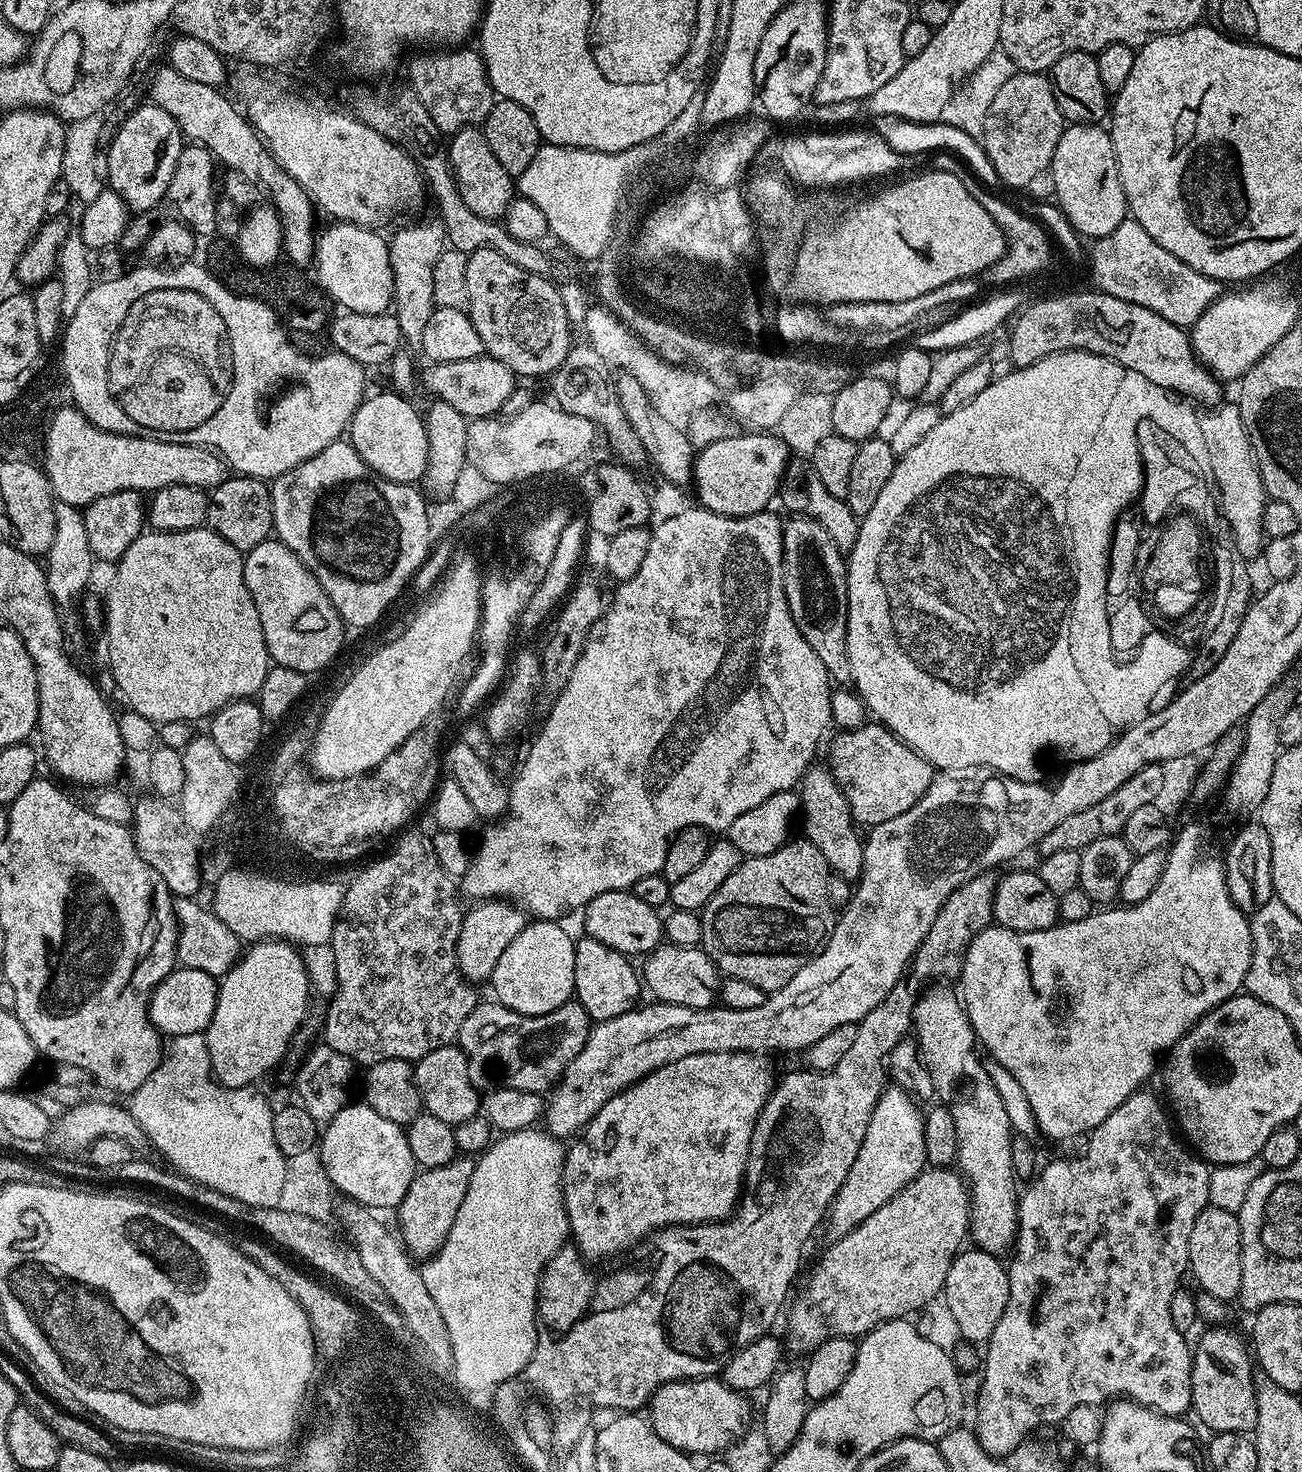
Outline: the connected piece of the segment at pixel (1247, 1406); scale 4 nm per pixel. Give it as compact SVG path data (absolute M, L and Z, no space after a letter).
M1212 1326L1194 1344L1192 1354L1191 1411L1209 1428L1209 1433L1251 1433L1258 1422L1254 1398L1254 1356L1249 1345L1229 1326Z

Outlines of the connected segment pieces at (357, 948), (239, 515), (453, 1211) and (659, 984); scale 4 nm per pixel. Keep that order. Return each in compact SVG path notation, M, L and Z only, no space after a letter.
M404 830L399 833L398 839L395 841L396 849L393 852L385 854L381 860L376 860L373 864L368 864L356 877L353 878L349 884L346 884L344 888L344 901L340 903L340 915L336 918L336 925L332 931L332 938L330 941L330 949L332 948L332 956L336 959L336 993L332 996L332 1001L328 1004L328 1013L324 1016L324 1036L322 1036L323 1043L328 1044L334 1050L338 1050L338 1054L346 1054L346 1058L350 1058L357 1064L357 1066L371 1066L378 1062L386 1062L387 1060L406 1060L409 1062L415 1062L423 1058L426 1054L430 1054L430 1050L438 1050L439 1048L447 1048L453 1043L460 1035L460 1027L462 1022L466 1022L468 1015L476 1008L478 1003L478 997L471 983L465 980L464 975L460 972L460 967L456 961L456 943L458 942L458 934L460 933L460 927L464 921L465 909L460 908L460 904L456 901L456 892L458 896L458 884L453 877L446 874L446 870L442 870L442 866L438 862L438 858L434 854L434 846L432 845L432 836L429 833L424 832L408 832Z
M229 475L217 488L211 489L208 498L207 527L216 532L230 546L246 554L254 546L273 535L274 510L272 509L272 489L265 481L252 476Z
M455 1158L448 1165L438 1166L437 1169L417 1171L398 1209L398 1236L409 1256L423 1262L435 1256L444 1245L450 1234L450 1226L454 1226L454 1218L458 1218L458 1206L462 1206L462 1198L466 1198L466 1190L475 1169L475 1159Z
M667 942L647 953L642 964L642 984L645 989L653 992L657 1001L691 1008L711 1008L717 1003L718 993L722 983L721 973L716 963L697 946L687 948Z

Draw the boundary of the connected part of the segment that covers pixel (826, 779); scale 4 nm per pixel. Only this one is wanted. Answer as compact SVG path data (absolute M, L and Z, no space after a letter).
M827 767L809 768L804 773L798 795L802 809L802 824L804 820L803 835L814 846L818 846L818 850L822 852L822 858L826 858L829 869L835 875L849 882L859 881L860 871L864 865L862 836L856 833L858 825L852 819L852 811L846 802L844 792L836 785L836 780Z

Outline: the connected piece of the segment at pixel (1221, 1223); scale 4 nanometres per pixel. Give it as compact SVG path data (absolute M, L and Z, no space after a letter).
M1209 1206L1198 1214L1198 1218L1194 1218L1194 1230L1190 1230L1188 1266L1190 1276L1200 1283L1200 1292L1225 1302L1239 1297L1242 1286L1242 1234L1237 1213Z

